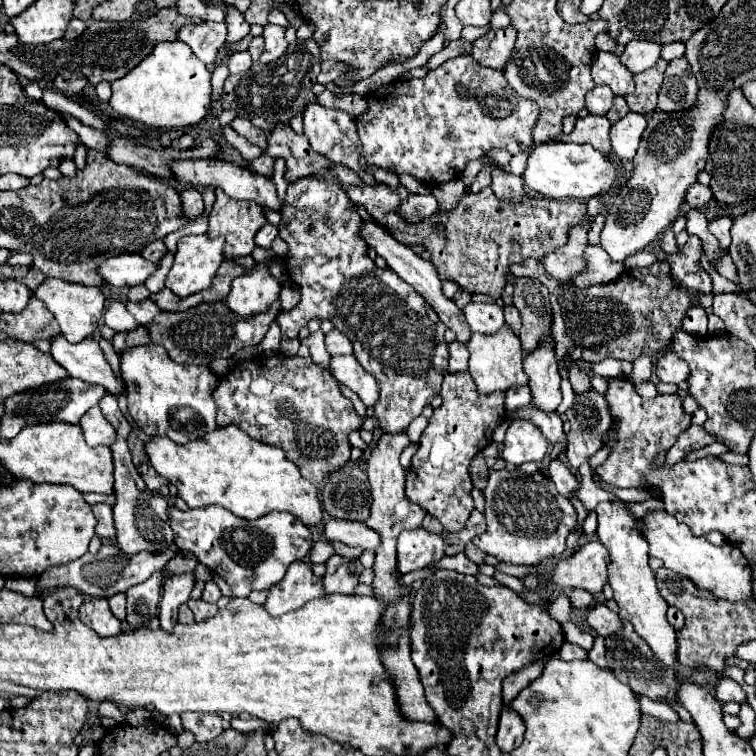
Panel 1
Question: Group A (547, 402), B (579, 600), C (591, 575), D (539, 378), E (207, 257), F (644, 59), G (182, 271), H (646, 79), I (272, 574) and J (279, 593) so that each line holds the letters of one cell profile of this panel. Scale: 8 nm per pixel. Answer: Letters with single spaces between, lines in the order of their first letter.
A D
B
C
E G
F
H
I
J

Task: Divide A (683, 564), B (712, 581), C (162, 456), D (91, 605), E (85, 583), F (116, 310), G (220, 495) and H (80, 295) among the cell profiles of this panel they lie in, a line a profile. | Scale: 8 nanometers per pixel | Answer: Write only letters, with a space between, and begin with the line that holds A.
A B
C G
D
E
F
H

